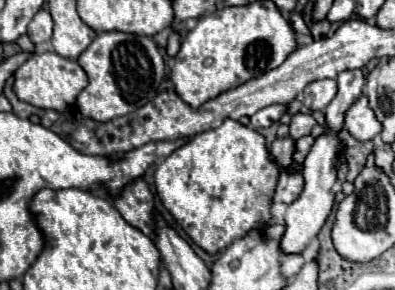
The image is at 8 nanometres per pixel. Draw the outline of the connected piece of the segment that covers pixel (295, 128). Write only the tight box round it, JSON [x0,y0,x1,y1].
[290,112,316,140]

